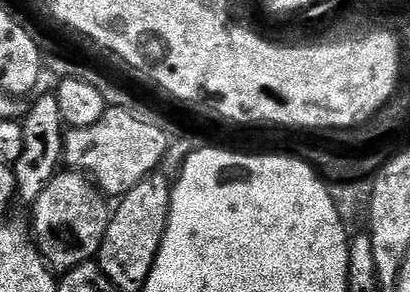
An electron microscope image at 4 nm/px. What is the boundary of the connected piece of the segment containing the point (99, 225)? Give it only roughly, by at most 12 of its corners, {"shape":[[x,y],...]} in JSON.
{"shape":[[57,171],[28,228],[55,273],[97,257],[112,215],[83,172]]}

